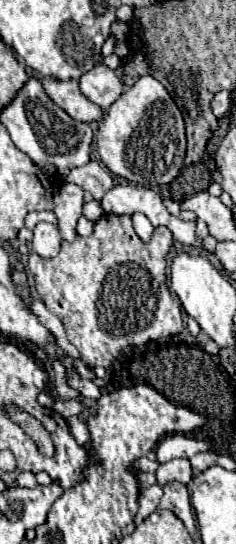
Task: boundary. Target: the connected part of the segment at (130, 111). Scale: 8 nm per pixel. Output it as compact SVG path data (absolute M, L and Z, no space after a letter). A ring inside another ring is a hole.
M142 76L106 110L96 134L96 148L102 162L130 182L150 188L170 184L180 174L186 152L182 114L156 78Z

